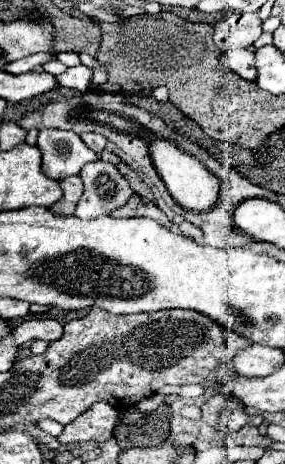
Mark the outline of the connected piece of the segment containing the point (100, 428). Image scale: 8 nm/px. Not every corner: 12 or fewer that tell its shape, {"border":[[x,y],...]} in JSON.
{"border":[[93,404],[59,436],[61,444],[107,442],[119,412]]}

